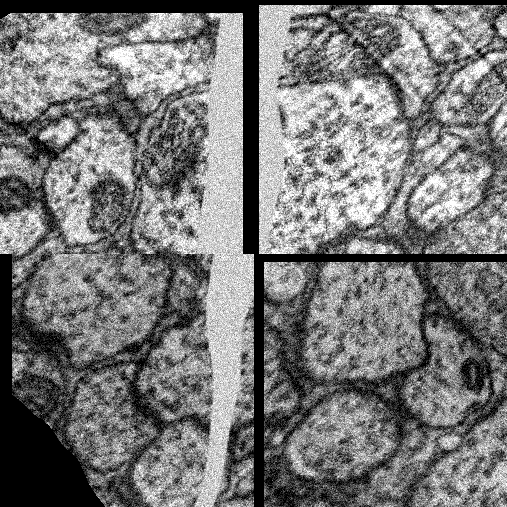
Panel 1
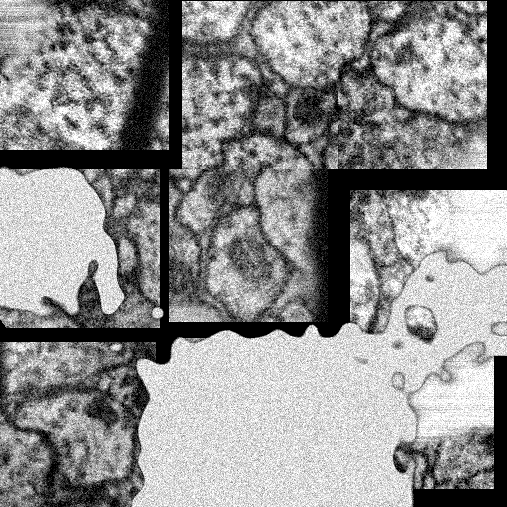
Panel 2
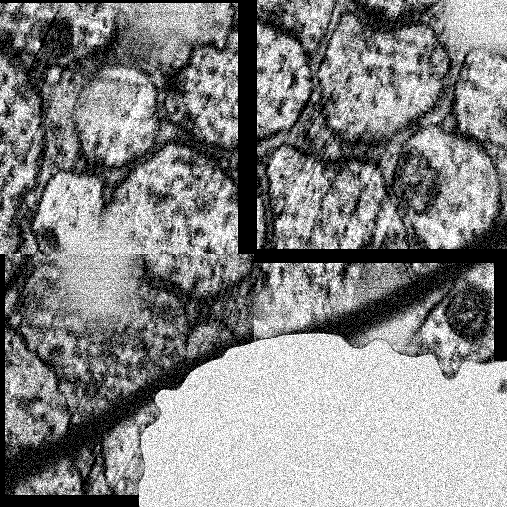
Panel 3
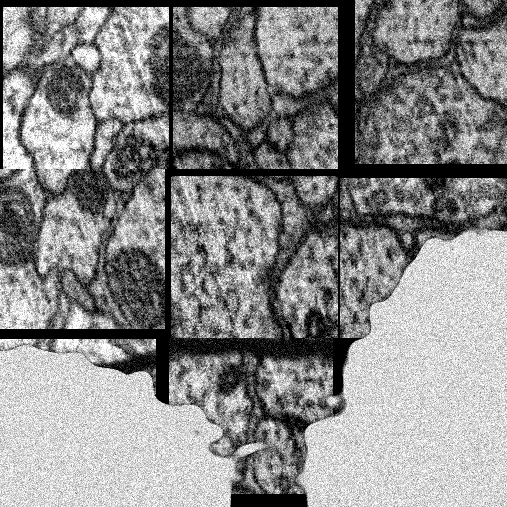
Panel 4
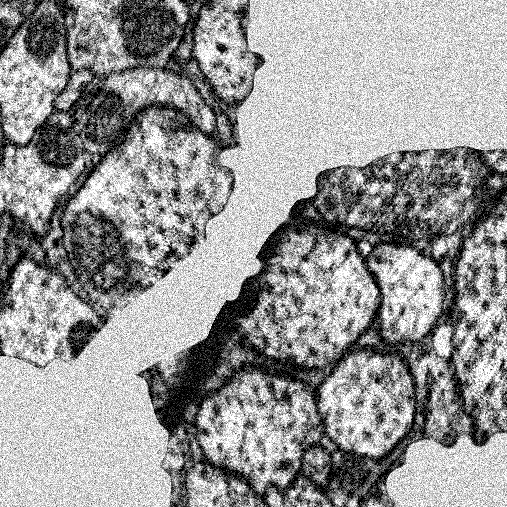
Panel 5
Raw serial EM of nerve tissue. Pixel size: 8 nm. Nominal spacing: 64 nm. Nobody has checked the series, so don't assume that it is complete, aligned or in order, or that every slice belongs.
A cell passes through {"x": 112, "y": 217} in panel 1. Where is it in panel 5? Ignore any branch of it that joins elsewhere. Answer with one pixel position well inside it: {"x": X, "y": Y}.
{"x": 49, "y": 340}

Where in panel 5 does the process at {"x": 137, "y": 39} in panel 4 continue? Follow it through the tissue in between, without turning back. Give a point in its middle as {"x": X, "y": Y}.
{"x": 122, "y": 14}

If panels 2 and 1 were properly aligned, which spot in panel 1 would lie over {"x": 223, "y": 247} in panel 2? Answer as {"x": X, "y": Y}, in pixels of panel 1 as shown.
{"x": 497, "y": 60}

